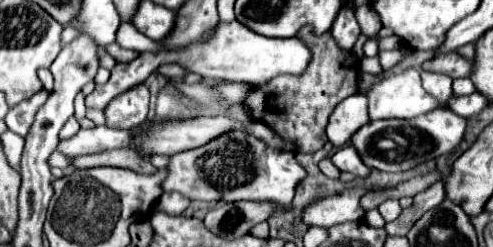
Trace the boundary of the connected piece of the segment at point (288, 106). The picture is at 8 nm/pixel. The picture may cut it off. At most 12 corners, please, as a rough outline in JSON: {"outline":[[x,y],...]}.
{"outline":[[301,31],[309,71],[253,87],[245,105],[297,153],[327,141],[333,107],[357,93],[359,59],[329,31]]}

